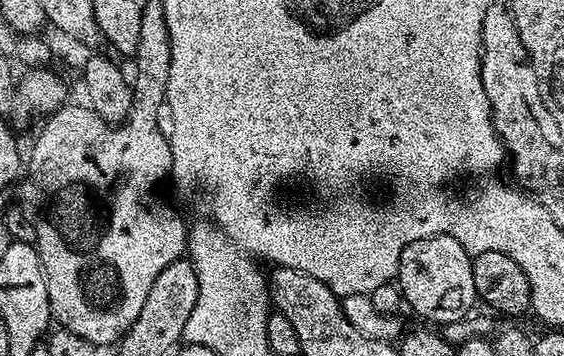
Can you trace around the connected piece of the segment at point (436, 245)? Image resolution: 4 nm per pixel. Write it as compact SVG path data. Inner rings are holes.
M435 235L422 241L414 241L402 249L398 286L404 295L404 302L416 315L432 325L453 323L465 318L472 306L477 306L474 289L472 256L454 237Z

